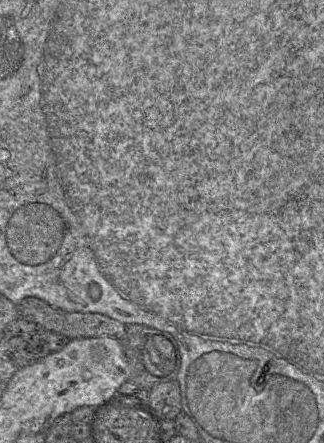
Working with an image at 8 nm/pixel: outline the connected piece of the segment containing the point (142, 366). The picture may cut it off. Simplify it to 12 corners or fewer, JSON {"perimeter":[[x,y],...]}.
{"perimeter":[[126,325],[120,340],[139,387],[177,379],[176,339]]}

